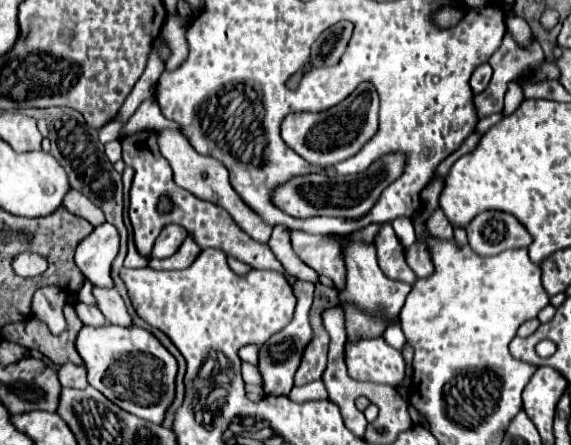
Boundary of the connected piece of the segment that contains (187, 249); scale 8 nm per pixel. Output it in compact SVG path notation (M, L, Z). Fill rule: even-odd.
M188 236L188 240L180 246L178 254L174 254L172 258L168 260L156 260L156 258L150 258L150 268L156 268L156 270L178 270L178 268L188 268L196 256L200 254L198 246L194 246L192 238Z

